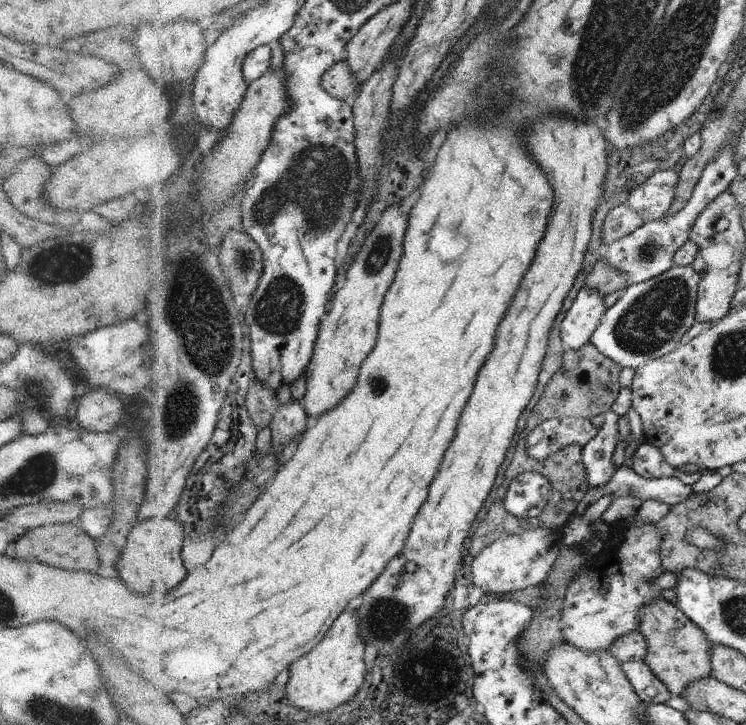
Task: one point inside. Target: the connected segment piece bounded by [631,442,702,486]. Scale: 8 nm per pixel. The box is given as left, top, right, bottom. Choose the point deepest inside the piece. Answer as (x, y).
(647, 461)

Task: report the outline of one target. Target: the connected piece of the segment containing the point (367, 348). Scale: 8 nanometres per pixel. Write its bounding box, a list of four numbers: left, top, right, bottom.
[303,202,408,416]

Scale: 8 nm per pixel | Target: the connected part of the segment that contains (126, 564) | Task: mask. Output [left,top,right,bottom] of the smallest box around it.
[119,515,188,594]

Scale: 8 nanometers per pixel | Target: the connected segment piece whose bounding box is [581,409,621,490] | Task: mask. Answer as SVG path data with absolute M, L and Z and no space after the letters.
M612 409L604 412L603 415L605 421L599 428L598 434L582 447L581 457L584 461L588 490L594 490L600 486L604 488L614 476L614 472L618 470L612 456L620 440L618 420L621 416L618 416Z

